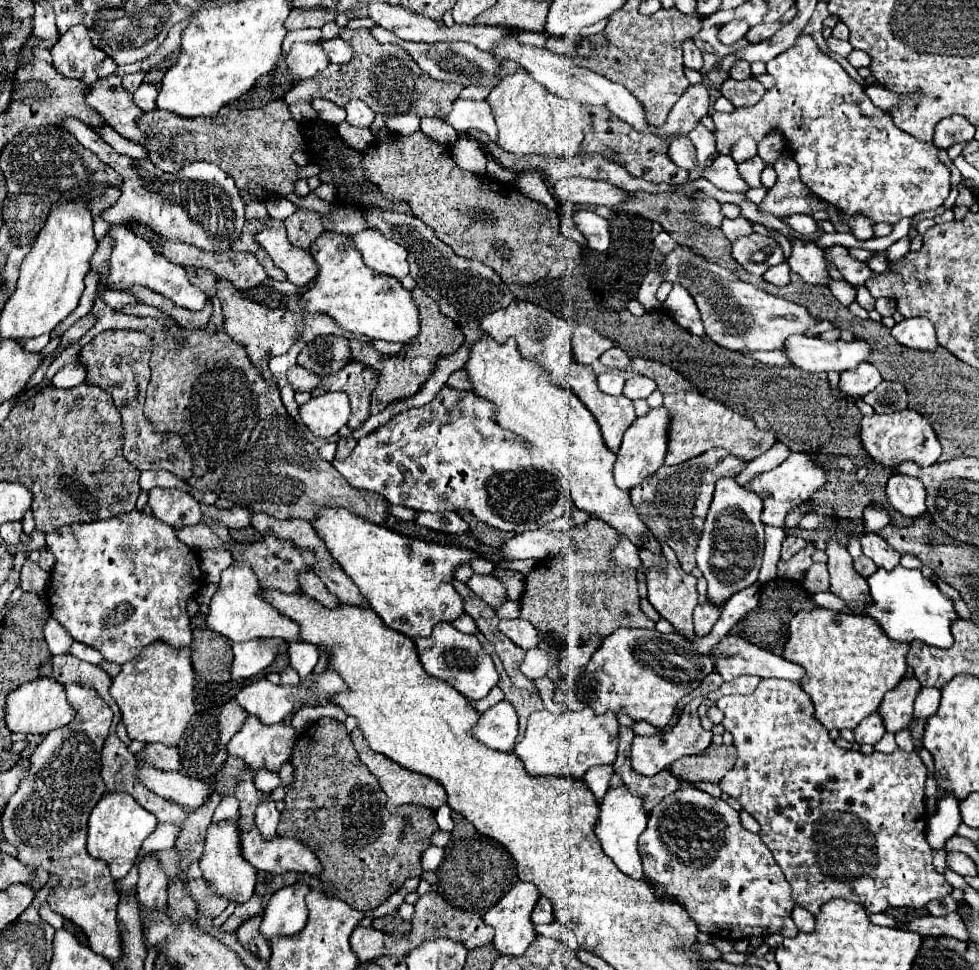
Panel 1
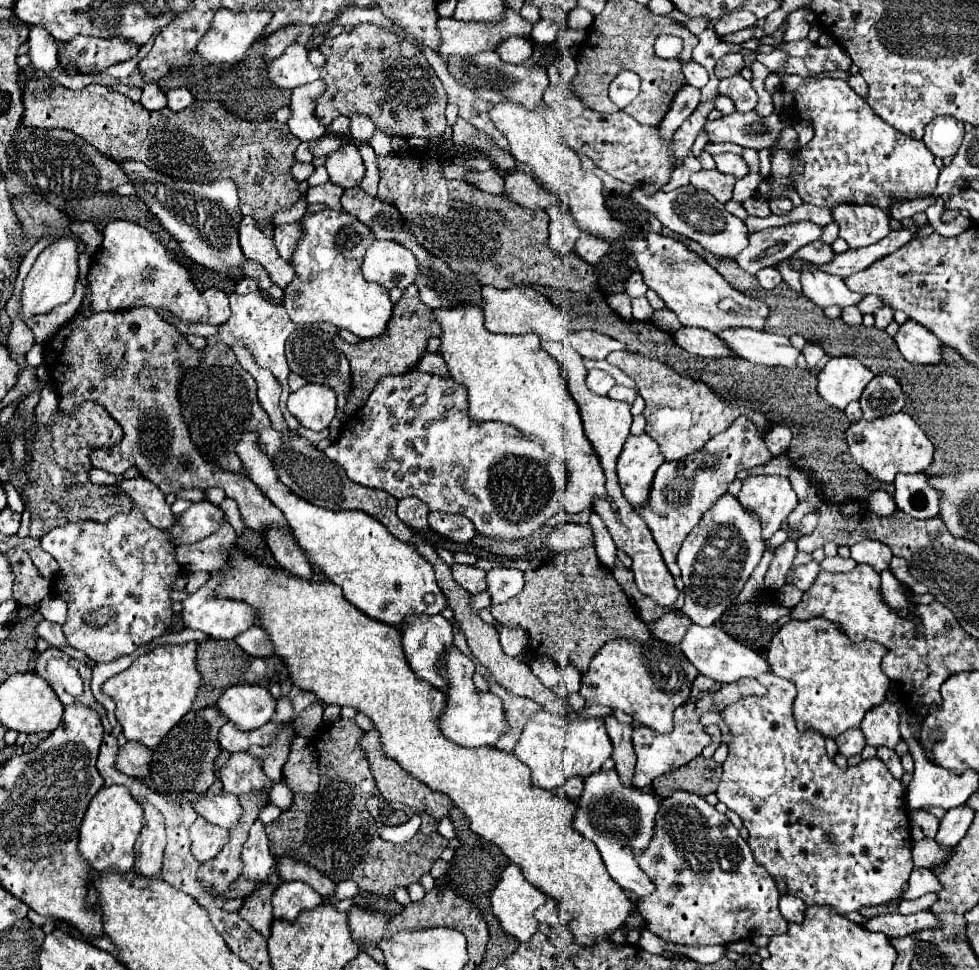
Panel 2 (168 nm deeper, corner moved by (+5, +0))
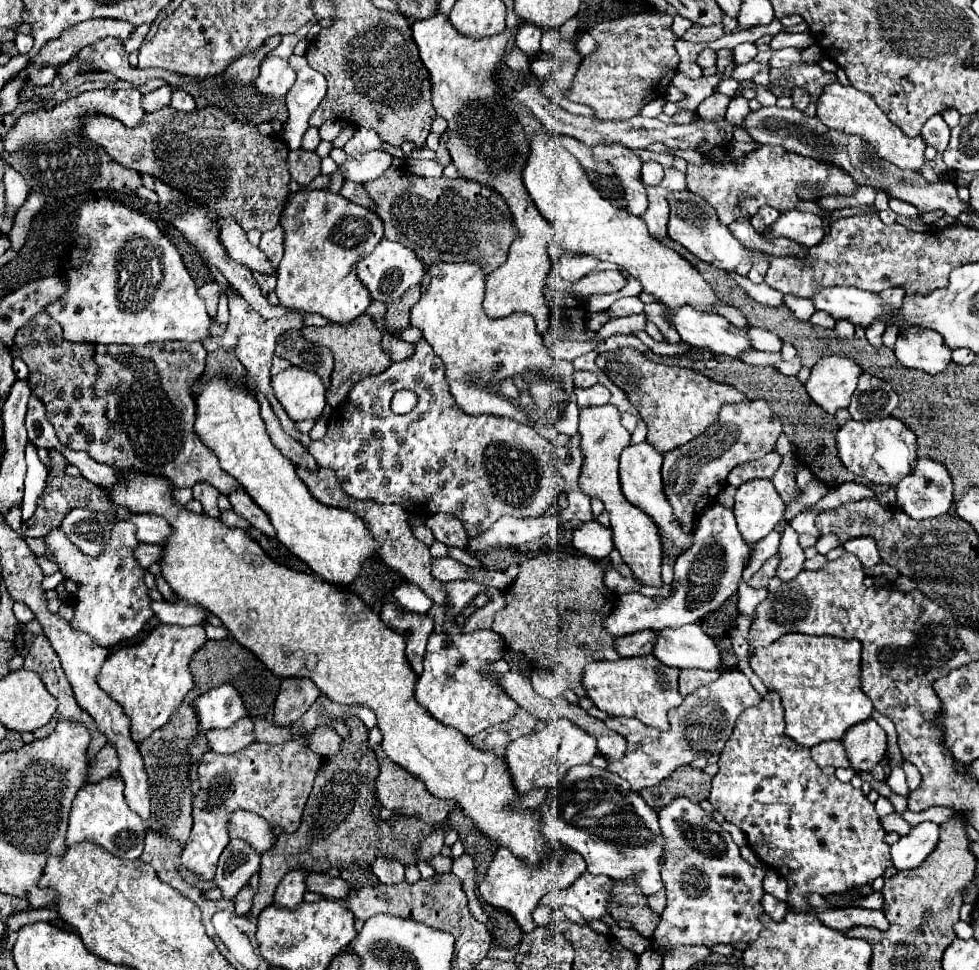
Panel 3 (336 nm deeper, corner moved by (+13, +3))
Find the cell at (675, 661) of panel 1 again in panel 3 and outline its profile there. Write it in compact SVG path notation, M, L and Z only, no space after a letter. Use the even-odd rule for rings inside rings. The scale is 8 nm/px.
M653 653L641 657L619 657L617 661L591 661L583 669L583 687L587 697L609 715L623 715L641 719L645 725L659 731L669 729L667 713L673 707L679 707L683 697L679 695L679 669L663 665Z

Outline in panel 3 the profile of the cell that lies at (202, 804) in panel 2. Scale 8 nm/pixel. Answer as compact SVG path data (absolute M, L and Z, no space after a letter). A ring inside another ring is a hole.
M233 811L227 825L229 837L243 837L245 841L253 843L257 853L265 853L273 845L273 833L269 823L251 811Z

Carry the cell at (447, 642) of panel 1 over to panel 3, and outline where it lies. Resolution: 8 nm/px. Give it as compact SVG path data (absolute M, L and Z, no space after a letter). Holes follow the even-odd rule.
M385 603L383 611L381 611L381 621L389 629L403 635L403 639L407 643L405 657L411 663L413 671L417 675L421 675L421 659L425 653L427 639L433 633L433 619L429 615L405 611L397 603Z

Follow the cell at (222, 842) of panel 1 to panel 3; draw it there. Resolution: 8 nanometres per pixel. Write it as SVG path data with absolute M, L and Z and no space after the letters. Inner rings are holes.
M293 737L281 745L253 743L229 755L205 753L199 763L201 789L193 799L191 839L183 849L181 865L205 881L214 879L219 857L229 843L227 819L235 809L249 809L287 833L297 831L319 767L321 757L315 755L301 737Z

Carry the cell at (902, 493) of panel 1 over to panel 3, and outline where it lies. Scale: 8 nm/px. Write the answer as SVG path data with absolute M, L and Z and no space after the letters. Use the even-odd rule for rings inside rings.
M919 457L913 473L903 477L897 483L897 507L907 513L911 519L931 519L931 517L941 517L951 509L953 501L953 483L949 477L949 471L927 457Z

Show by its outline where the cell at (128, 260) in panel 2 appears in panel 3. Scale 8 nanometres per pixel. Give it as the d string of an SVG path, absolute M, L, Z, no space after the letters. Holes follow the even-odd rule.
M109 199L87 201L71 221L69 237L71 245L68 244L67 248L65 244L65 250L72 253L77 245L83 251L65 259L65 281L69 281L69 293L65 293L61 301L49 305L47 311L63 327L67 341L143 345L153 341L203 341L209 337L209 325L213 319L197 295L197 285L185 269L175 245L163 237L151 219Z

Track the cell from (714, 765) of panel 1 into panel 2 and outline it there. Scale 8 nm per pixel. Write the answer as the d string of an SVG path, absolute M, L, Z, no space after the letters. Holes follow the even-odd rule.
M697 756L689 764L653 780L651 788L659 798L669 798L677 790L707 796L717 790L719 780L721 780L721 766L715 764L713 760Z

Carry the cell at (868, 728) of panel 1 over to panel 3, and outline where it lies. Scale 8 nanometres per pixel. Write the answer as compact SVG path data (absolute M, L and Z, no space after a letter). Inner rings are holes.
M825 741L825 743L821 743L821 745L815 745L815 747L811 749L811 755L813 755L813 759L817 761L819 767L833 765L833 767L853 769L851 763L849 763L849 755L847 755L847 751L845 751L843 741Z

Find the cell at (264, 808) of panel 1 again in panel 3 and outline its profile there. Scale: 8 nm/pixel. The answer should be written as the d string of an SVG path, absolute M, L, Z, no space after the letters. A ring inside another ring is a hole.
M231 839L225 851L219 857L219 867L215 873L215 883L223 891L223 899L233 899L243 885L247 885L249 877L259 873L259 853L243 839Z

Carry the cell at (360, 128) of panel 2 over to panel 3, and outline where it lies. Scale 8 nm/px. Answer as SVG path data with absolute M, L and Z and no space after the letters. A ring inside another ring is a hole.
M357 127L353 137L347 141L347 145L343 149L349 155L359 155L359 153L365 153L365 151L371 151L371 149L383 149L383 139L373 129Z

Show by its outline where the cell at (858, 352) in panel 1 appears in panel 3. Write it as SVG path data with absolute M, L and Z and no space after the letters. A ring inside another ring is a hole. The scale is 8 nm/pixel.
M677 309L669 315L671 323L681 335L681 341L693 347L705 347L717 355L739 357L751 351L749 327L735 327L721 315L701 313L695 309Z

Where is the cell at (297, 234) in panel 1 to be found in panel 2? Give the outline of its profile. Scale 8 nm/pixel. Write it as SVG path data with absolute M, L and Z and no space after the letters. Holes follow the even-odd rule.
M295 222L295 224L283 224L283 226L277 226L275 228L275 234L273 234L273 240L275 240L275 248L279 252L279 256L283 260L289 260L293 250L297 248L297 240L301 238L301 224Z

